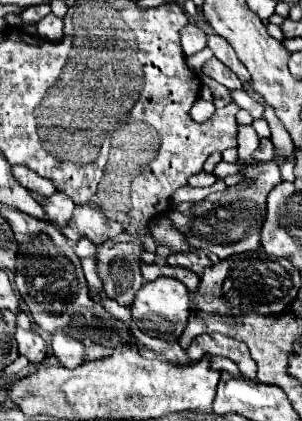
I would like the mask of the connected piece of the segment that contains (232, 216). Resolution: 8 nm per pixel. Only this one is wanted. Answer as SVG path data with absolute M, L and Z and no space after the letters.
M273 160L271 162L261 162L257 164L257 168L253 166L253 184L243 182L237 186L231 186L223 192L215 192L209 194L207 198L203 198L201 202L183 202L179 206L173 206L173 212L167 214L167 218L171 218L171 222L175 222L175 226L179 226L179 230L183 230L183 234L187 234L187 238L191 238L191 246L195 248L209 248L209 252L217 254L221 260L229 258L233 254L241 254L241 252L251 252L259 248L259 226L263 224L263 214L265 214L265 200L267 194L279 184L281 180L281 172L279 172L279 164Z

